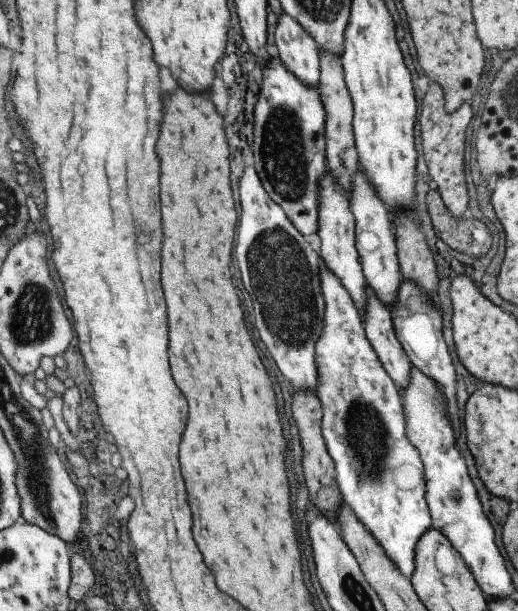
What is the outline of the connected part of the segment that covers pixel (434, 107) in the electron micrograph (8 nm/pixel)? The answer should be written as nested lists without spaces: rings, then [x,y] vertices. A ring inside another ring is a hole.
[[[431,82],[425,97],[421,99],[419,109],[419,137],[421,137],[421,151],[431,179],[435,182],[436,190],[442,202],[454,218],[467,216],[467,188],[463,179],[463,141],[465,127],[471,119],[471,107],[463,102],[453,113],[444,110],[444,97],[439,85]]]

